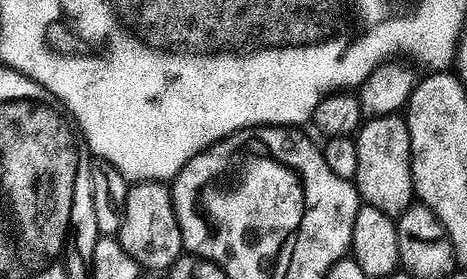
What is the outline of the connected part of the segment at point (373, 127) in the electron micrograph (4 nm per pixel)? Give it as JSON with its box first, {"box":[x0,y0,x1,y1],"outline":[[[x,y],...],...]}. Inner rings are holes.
{"box":[355,115,417,218],"outline":[[[403,115],[368,120],[355,137],[358,150],[358,170],[355,186],[367,207],[382,210],[382,214],[399,218],[413,207],[417,199],[412,177],[412,139],[407,119]]]}

